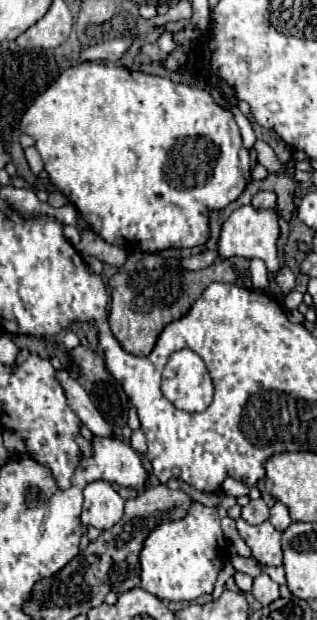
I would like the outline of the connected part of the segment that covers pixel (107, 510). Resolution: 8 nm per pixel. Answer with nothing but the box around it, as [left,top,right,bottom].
[81,481,124,531]

